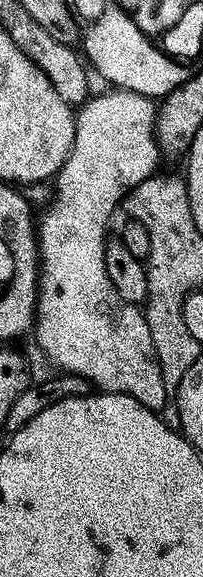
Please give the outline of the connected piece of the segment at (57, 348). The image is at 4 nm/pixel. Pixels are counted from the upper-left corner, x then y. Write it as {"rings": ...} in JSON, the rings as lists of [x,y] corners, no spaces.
{"rings":[[[110,89],[105,95],[93,95],[79,108],[78,130],[72,152],[54,179],[56,196],[48,212],[38,219],[40,282],[34,336],[37,345],[44,350],[45,357],[54,366],[60,367],[56,369],[89,379],[93,388],[101,392],[134,397],[143,407],[160,413],[169,402],[170,391],[164,386],[154,353],[154,341],[150,341],[148,322],[137,304],[126,302],[118,289],[110,285],[104,260],[104,234],[108,231],[108,222],[116,206],[119,203],[121,206],[129,191],[157,174],[159,167],[156,166],[162,160],[156,137],[157,112],[157,104],[149,96],[123,89]]]}

